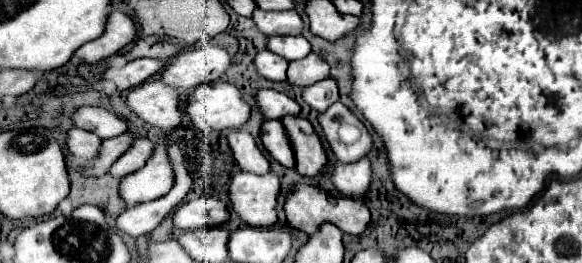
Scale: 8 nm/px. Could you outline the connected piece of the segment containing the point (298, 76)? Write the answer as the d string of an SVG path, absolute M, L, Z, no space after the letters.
M313 52L303 60L289 62L289 68L287 68L287 80L297 86L309 86L329 76L331 76L331 66Z

